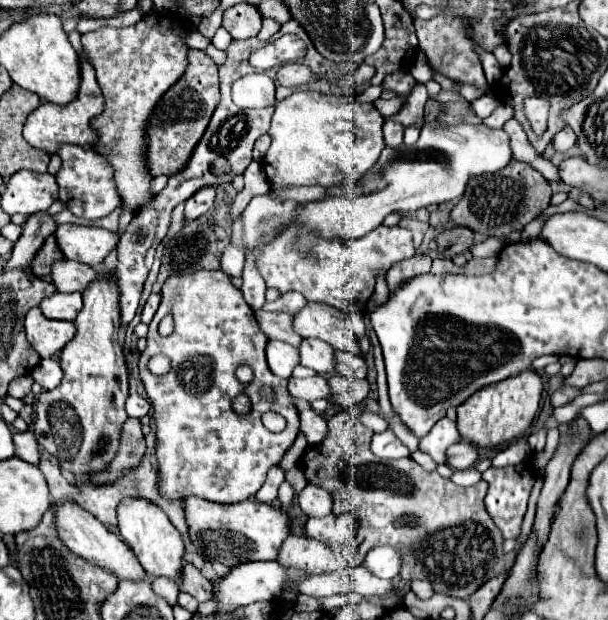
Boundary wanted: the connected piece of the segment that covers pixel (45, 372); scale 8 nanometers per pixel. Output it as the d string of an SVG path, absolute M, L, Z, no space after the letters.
M42 359L40 365L36 365L36 369L30 373L30 377L36 383L40 383L44 389L54 389L60 385L60 379L62 379L60 363L54 359Z

